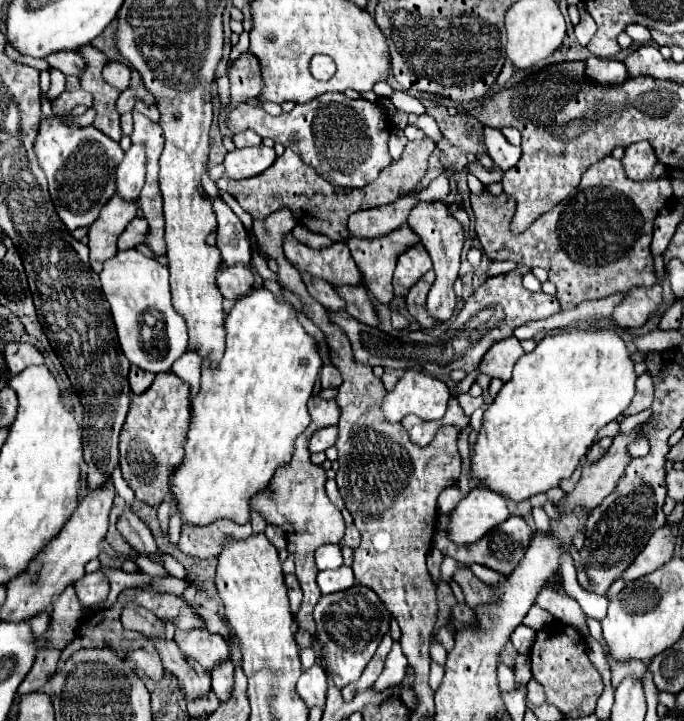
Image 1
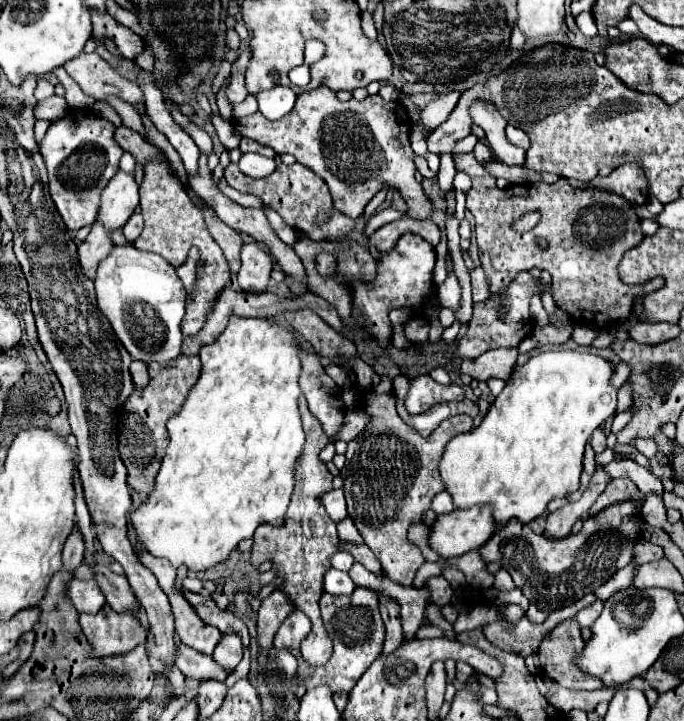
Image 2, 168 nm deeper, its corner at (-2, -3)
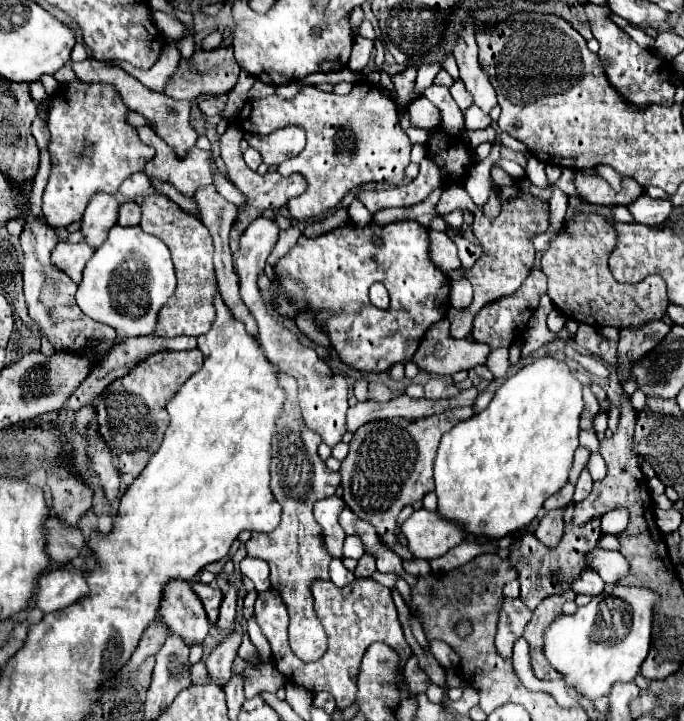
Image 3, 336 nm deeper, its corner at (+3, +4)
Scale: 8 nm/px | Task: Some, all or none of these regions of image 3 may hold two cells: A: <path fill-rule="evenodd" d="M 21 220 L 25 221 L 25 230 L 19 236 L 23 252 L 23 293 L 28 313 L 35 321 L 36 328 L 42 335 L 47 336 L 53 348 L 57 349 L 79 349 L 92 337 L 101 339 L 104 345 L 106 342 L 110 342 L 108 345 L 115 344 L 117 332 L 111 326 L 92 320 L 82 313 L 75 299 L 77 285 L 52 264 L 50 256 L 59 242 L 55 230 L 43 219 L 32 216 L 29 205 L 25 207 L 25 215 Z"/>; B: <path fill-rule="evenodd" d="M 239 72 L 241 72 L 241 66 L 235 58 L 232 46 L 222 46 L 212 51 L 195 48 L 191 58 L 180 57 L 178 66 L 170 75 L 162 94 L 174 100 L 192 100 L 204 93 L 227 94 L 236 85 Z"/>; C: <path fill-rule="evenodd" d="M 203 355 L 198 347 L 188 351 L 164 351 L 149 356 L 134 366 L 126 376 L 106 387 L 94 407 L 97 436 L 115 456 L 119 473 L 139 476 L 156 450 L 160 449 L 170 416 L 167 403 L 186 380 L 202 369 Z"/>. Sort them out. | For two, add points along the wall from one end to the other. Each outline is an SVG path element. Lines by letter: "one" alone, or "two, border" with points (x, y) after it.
A: one
B: one
C: one

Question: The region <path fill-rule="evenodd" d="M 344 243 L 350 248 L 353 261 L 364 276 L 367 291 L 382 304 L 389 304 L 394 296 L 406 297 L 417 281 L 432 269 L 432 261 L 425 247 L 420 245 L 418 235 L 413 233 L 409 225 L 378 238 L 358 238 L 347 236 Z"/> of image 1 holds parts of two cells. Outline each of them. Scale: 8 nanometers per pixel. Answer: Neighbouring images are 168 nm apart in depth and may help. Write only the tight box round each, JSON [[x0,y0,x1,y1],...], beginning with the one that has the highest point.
[[344,224,420,305],[392,244,432,297]]

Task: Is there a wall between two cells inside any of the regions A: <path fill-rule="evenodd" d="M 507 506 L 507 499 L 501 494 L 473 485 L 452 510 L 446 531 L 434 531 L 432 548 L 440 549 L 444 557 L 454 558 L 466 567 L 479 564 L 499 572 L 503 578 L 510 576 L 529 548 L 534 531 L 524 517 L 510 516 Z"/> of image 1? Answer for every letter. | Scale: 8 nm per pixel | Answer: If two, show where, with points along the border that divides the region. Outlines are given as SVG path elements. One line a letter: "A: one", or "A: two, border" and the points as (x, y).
A: two, border (509, 514), (503, 521), (474, 542), (453, 542), (447, 537), (446, 531)

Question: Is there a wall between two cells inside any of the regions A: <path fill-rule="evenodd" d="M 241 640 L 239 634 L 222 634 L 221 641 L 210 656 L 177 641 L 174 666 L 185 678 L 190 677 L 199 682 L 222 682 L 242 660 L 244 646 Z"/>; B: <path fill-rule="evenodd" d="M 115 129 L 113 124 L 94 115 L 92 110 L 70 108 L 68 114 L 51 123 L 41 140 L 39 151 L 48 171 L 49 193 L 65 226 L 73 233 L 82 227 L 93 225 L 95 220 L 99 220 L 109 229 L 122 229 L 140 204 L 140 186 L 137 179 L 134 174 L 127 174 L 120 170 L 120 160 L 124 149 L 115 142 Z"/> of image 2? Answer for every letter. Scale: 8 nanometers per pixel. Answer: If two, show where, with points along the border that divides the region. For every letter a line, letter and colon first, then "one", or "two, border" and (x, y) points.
A: two, border (210, 655), (224, 670), (229, 671)
B: two, border (119, 169), (100, 193), (97, 219)

